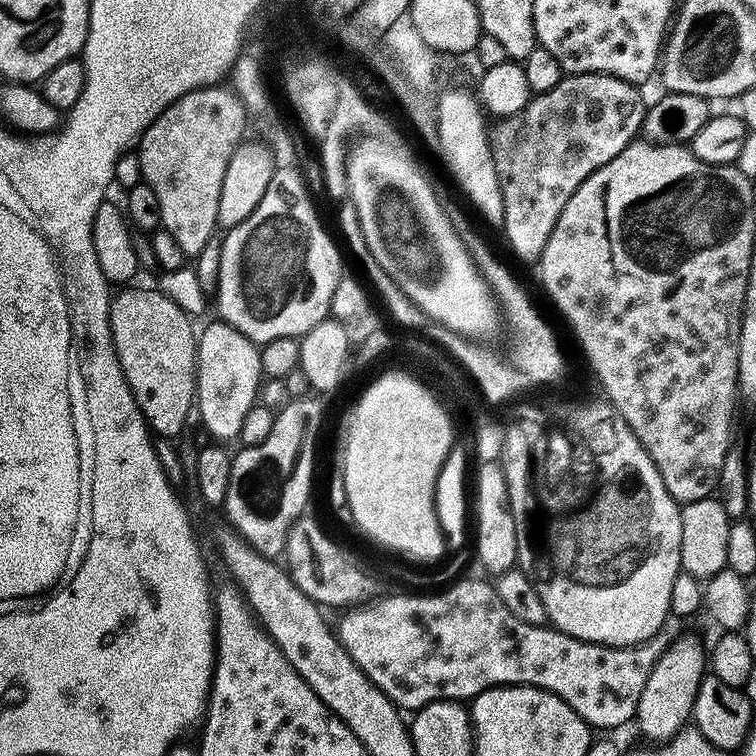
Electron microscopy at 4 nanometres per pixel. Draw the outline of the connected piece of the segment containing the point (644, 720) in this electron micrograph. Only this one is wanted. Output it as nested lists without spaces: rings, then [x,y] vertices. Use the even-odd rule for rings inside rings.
[[[677,635],[663,654],[658,658],[650,678],[646,678],[646,686],[642,686],[642,698],[638,698],[638,706],[634,717],[634,724],[640,727],[640,732],[648,742],[663,742],[674,738],[692,720],[694,698],[698,694],[698,686],[706,675],[706,648],[699,644],[692,636]]]

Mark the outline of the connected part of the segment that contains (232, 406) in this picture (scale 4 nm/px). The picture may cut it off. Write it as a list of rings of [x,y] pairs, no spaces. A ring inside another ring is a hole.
[[[223,322],[208,324],[199,329],[196,342],[196,399],[195,407],[200,412],[200,420],[209,432],[211,439],[216,442],[235,441],[242,430],[242,418],[250,414],[250,410],[258,403],[258,393],[262,388],[262,373],[260,371],[260,349],[251,340],[246,338],[234,326]]]

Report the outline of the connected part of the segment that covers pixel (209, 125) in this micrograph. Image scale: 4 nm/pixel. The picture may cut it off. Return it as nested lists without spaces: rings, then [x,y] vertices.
[[[207,86],[195,88],[185,96],[180,96],[152,125],[147,128],[138,143],[140,157],[140,174],[143,183],[158,194],[158,206],[162,209],[160,219],[162,228],[174,238],[183,250],[185,257],[200,256],[204,247],[218,232],[218,198],[222,195],[222,177],[226,174],[226,165],[234,150],[245,139],[244,127],[250,120],[250,113],[243,102],[228,86]]]

